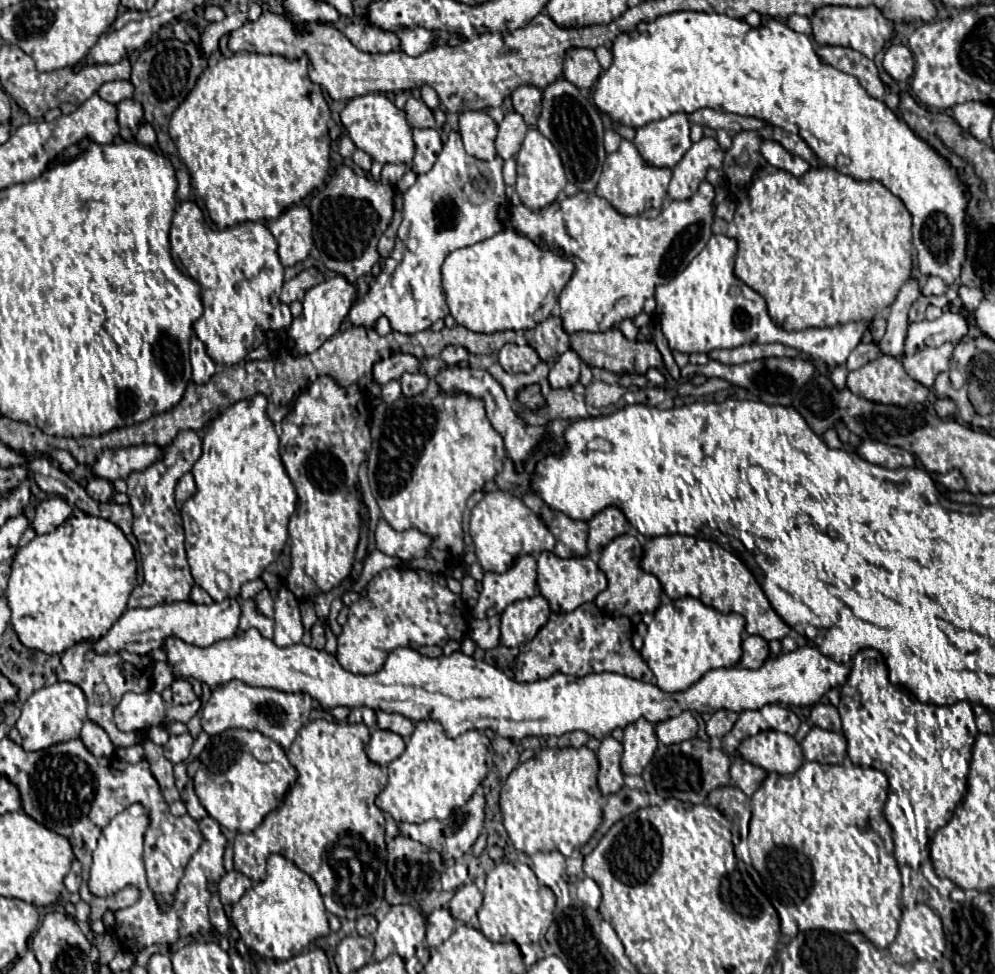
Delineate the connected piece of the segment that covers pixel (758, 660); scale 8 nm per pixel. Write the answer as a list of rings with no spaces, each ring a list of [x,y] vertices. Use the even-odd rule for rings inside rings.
[[[748,635],[742,641],[742,659],[740,659],[742,667],[746,667],[746,669],[758,669],[768,657],[770,657],[768,641],[764,641],[762,637]]]

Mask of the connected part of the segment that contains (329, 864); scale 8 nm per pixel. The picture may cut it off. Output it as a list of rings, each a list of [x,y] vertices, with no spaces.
[[[318,719],[318,721],[312,721],[308,725],[304,725],[300,731],[298,731],[298,737],[296,741],[292,743],[292,747],[288,749],[288,759],[290,763],[298,769],[298,781],[296,785],[288,791],[288,795],[284,797],[282,805],[276,807],[264,821],[262,825],[254,831],[254,833],[238,833],[236,839],[234,839],[234,869],[238,869],[240,873],[244,873],[246,877],[250,877],[252,881],[258,882],[266,878],[266,863],[270,853],[280,853],[284,855],[286,859],[292,859],[296,863],[296,867],[300,867],[304,873],[308,873],[316,883],[318,883],[318,889],[324,897],[324,905],[330,913],[334,913],[336,917],[340,919],[356,919],[358,915],[364,915],[368,911],[368,903],[374,899],[374,911],[380,907],[382,899],[384,899],[384,879],[386,879],[386,843],[384,843],[384,817],[382,817],[382,811],[374,805],[374,799],[376,795],[382,791],[382,787],[386,785],[386,773],[382,771],[380,765],[372,763],[366,753],[364,753],[364,747],[370,739],[370,731],[364,723],[358,723],[358,725],[352,725],[352,723],[328,723],[324,719]]]

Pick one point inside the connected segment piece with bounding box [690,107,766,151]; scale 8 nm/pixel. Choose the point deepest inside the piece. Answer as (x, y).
(726, 125)

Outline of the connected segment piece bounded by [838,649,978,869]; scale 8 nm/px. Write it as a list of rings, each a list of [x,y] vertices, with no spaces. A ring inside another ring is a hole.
[[[862,649],[852,663],[848,681],[840,687],[840,719],[842,733],[848,741],[848,757],[854,765],[874,767],[888,777],[889,790],[884,806],[884,815],[892,827],[894,841],[893,855],[899,866],[910,865],[918,869],[922,861],[930,857],[930,839],[936,829],[946,825],[954,815],[954,809],[966,793],[968,765],[972,757],[972,745],[976,741],[978,729],[974,723],[974,713],[968,701],[958,701],[954,705],[926,705],[920,703],[908,689],[896,687],[888,681],[888,669],[884,657],[876,649]]]

